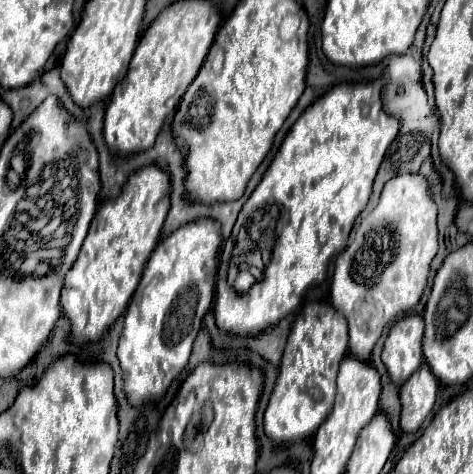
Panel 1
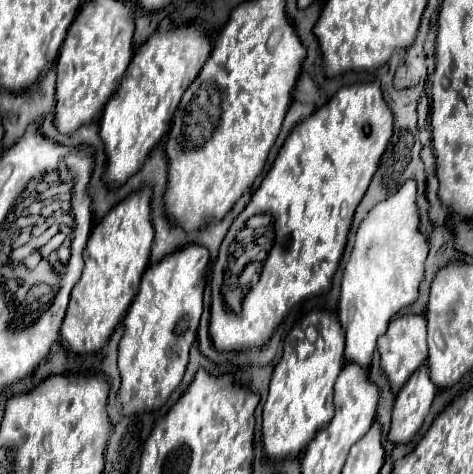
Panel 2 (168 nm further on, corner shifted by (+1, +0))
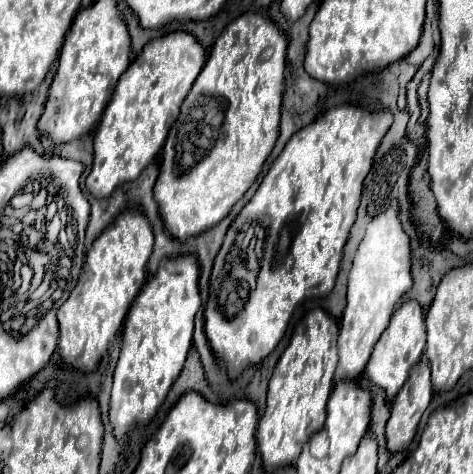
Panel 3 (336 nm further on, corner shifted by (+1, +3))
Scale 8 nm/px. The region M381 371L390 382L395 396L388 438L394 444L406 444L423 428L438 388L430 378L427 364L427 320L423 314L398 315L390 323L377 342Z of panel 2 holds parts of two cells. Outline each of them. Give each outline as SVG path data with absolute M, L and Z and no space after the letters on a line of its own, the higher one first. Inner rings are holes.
M423 314L398 315L390 323L377 342L377 351L380 352L381 371L390 382L394 396L400 392L407 379L428 360L427 347L427 320Z
M424 362L395 396L388 435L392 443L409 443L421 431L437 391Z

